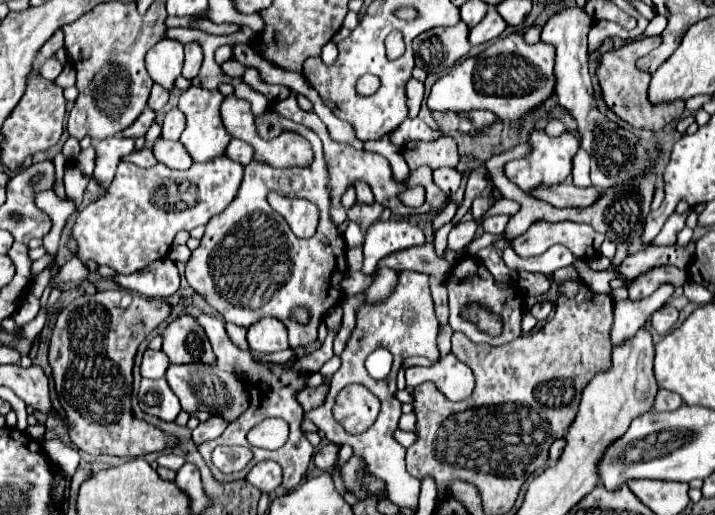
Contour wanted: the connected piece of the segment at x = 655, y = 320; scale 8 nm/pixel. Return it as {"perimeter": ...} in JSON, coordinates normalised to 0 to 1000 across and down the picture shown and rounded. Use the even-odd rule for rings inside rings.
{"perimeter":[[[926,594],[926,598],[920,598],[915,610],[912,610],[912,617],[909,617],[909,625],[912,625],[912,633],[915,633],[915,641],[920,645],[920,649],[931,649],[931,645],[937,645],[940,641],[940,633],[945,629],[945,621],[948,621],[948,602],[943,598],[943,594]]]}

